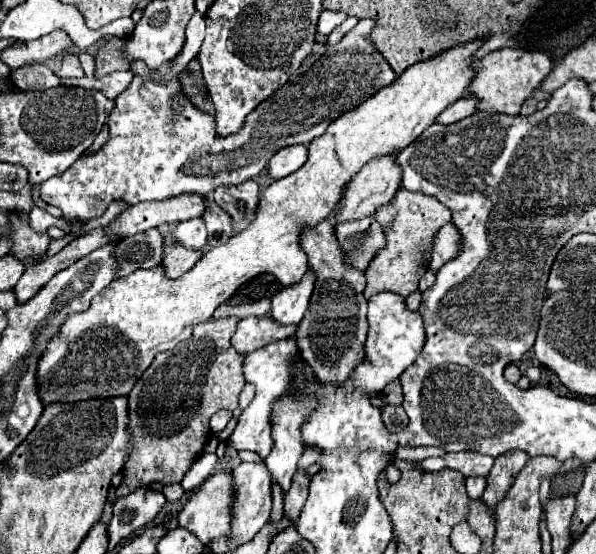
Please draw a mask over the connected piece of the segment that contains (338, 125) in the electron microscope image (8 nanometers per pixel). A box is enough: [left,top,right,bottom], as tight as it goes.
[36,38,488,406]

